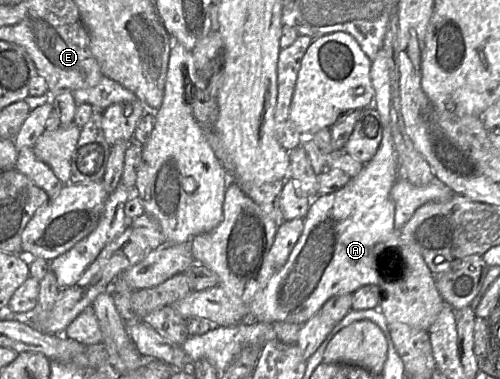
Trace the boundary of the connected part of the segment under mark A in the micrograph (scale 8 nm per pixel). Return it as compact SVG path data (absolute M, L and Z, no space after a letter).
M383 48L379 50L376 58L371 63L370 76L372 86L375 91L374 103L371 106L376 108L376 110L379 112L379 115L384 125L383 138L379 146L379 149L377 150L374 157L369 162L365 163L361 172L357 176L351 178L350 181L344 187L342 187L341 189L332 194L316 196L315 198L312 199L308 212L304 218L303 232L299 240L297 241L296 245L294 246L292 252L290 253L287 262L281 268L276 270L274 275L268 281L264 290L262 292L257 293L257 295L254 297L254 299L251 301L249 305L245 305L243 303L234 303L226 294L223 288L221 288L220 286L216 286L211 289L203 291L197 291L197 292L192 291L185 298L175 302L173 305L170 305L183 318L185 318L186 320L189 320L191 318L201 318L209 321L213 326L229 327L243 322L243 320L248 315L252 315L258 322L264 322L268 324L273 324L275 322L290 322L304 325L311 317L313 317L317 312L319 312L323 307L323 305L326 303L326 301L333 296L342 294L353 294L356 290L365 285L386 287L387 285L390 284L388 281L384 279L384 277L382 277L381 269L385 265L386 261L389 260L389 256L396 255L395 252L390 251L390 249L396 250L396 247L388 246L388 243L393 239L396 232L398 232L398 230L396 230L394 226L395 205L390 196L391 189L395 184L395 182L398 180L398 159L390 128L391 86L390 86L389 70L387 65L387 57Z

